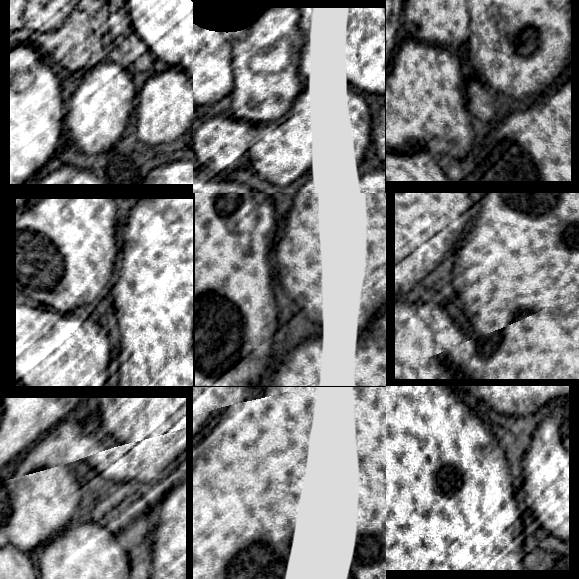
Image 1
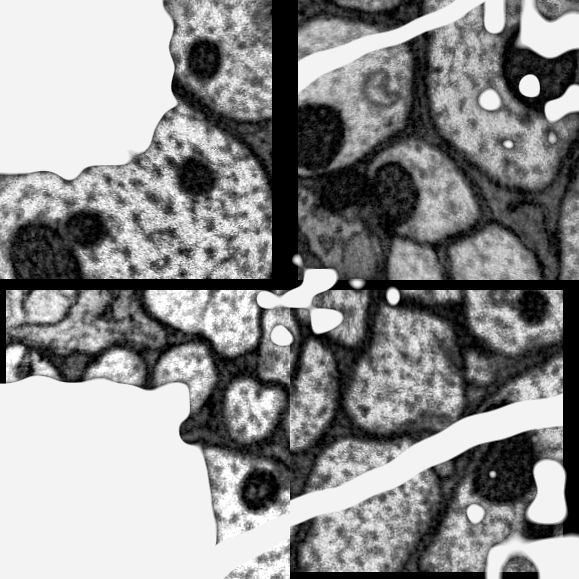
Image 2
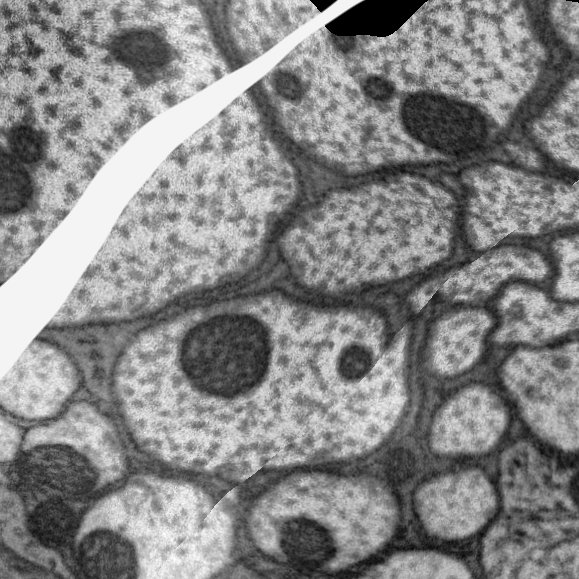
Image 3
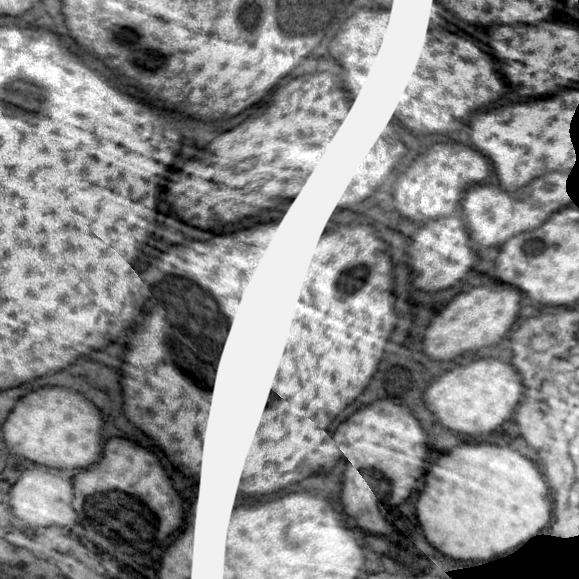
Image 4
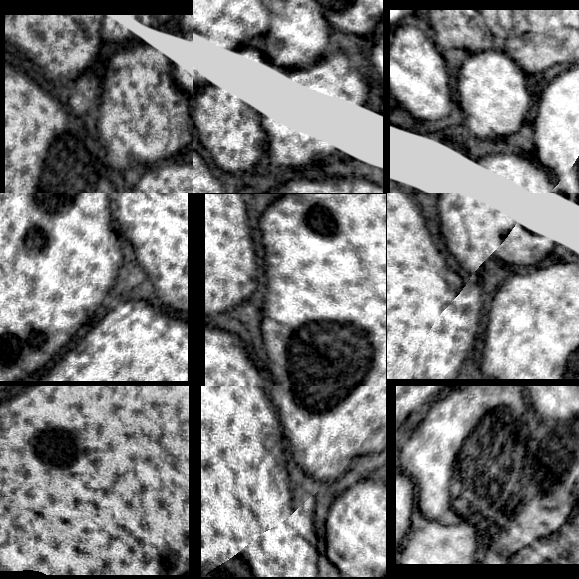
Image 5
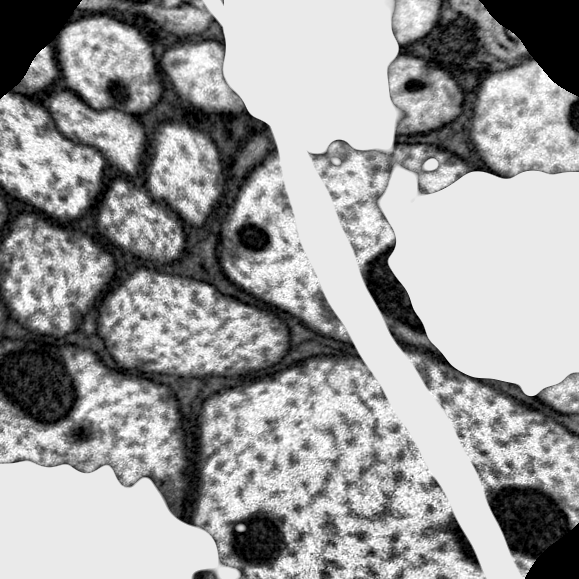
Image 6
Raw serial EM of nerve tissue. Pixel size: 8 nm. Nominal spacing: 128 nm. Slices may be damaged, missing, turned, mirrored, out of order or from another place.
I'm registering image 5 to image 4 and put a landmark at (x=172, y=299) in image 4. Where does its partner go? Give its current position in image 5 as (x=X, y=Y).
(x=304, y=361)

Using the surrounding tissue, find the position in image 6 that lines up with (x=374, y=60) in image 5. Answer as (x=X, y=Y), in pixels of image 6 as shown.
(x=189, y=108)

